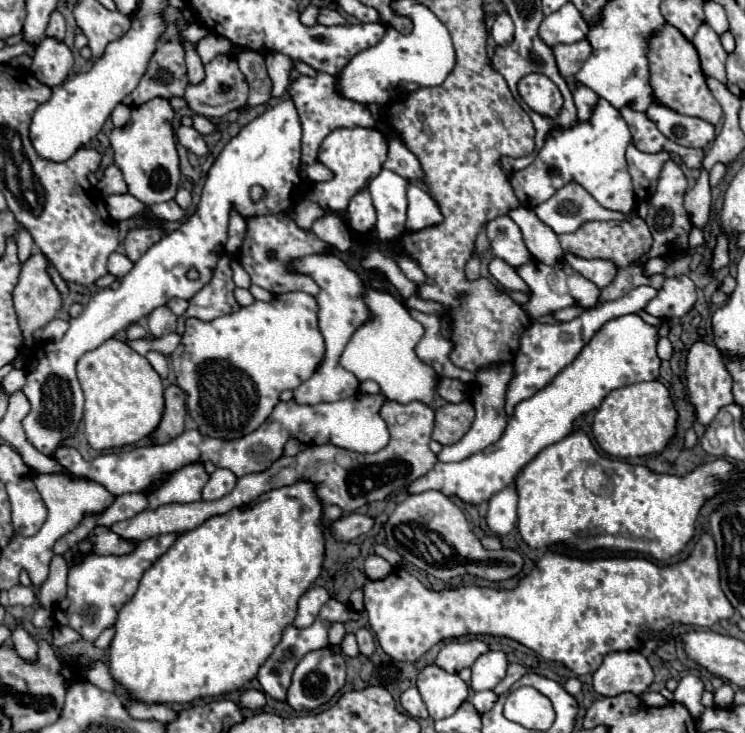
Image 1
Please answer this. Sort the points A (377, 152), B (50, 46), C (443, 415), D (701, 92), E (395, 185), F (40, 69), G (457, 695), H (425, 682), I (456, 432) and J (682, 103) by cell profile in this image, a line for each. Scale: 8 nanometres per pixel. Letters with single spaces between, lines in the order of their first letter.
A
B F
C I
D J
E
G H

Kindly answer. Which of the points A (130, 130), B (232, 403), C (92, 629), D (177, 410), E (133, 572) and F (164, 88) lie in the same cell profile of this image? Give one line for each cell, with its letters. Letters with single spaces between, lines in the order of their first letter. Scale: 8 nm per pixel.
A
B
C E
D
F

